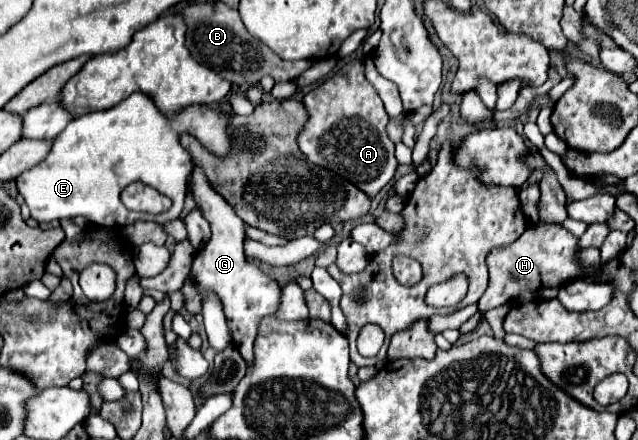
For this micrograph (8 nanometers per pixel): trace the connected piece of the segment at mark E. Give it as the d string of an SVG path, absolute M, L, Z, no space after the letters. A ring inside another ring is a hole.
M137 91L111 109L73 119L53 141L49 155L17 177L17 189L37 223L77 215L89 219L97 227L123 227L139 219L155 223L177 219L183 209L191 169L187 151L179 145L179 133L183 131L191 133L217 157L233 153L235 137L229 131L229 117L225 111L209 105L187 105L179 113L167 117L149 95ZM133 181L141 181L169 197L173 201L171 209L159 215L125 209L119 193Z

